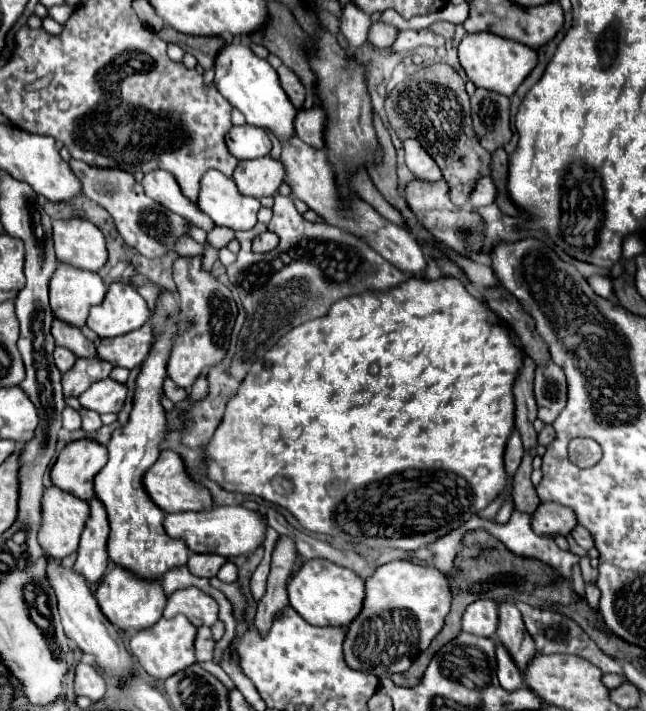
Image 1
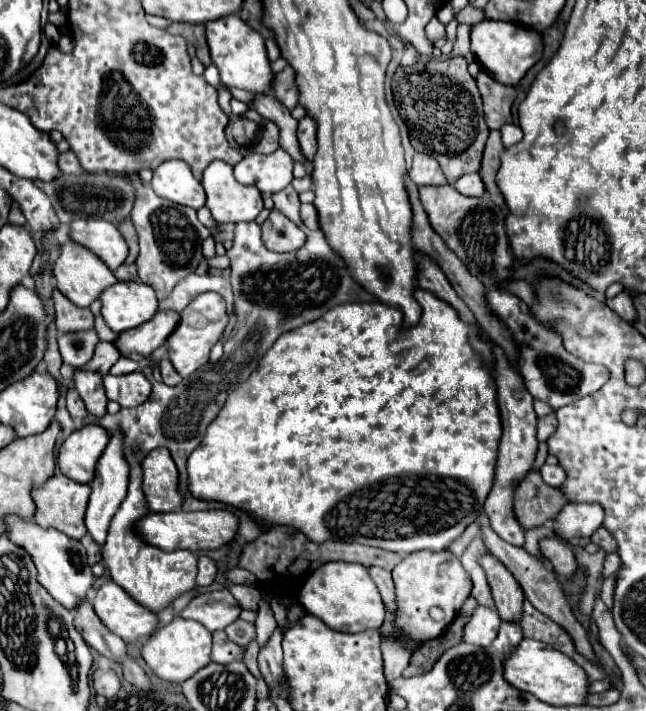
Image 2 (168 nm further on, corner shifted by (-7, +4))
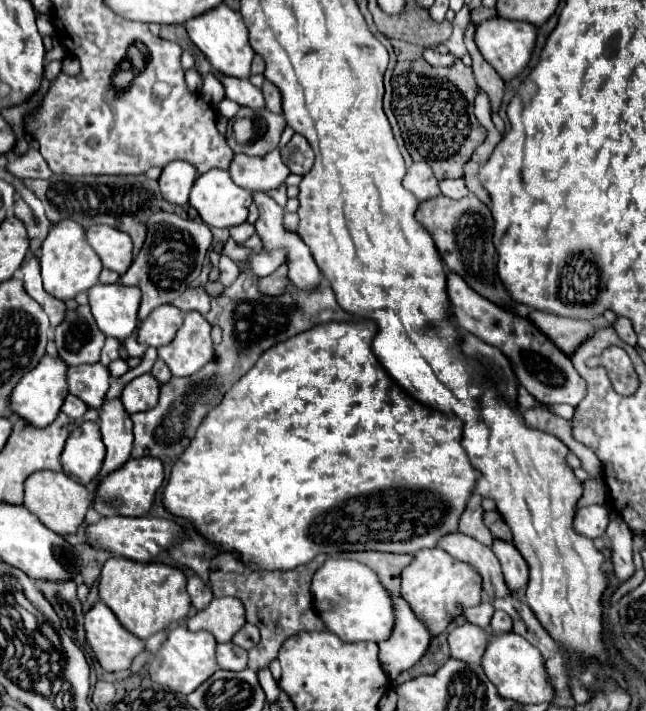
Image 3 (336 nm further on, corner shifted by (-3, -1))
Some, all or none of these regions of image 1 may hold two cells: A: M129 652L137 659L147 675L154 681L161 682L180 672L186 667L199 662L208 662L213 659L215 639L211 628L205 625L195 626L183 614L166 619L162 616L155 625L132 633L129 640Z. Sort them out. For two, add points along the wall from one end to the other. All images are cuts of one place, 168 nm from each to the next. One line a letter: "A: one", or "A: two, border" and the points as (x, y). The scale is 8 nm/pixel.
A: two, border (197, 626), (193, 640), (193, 650), (197, 660)

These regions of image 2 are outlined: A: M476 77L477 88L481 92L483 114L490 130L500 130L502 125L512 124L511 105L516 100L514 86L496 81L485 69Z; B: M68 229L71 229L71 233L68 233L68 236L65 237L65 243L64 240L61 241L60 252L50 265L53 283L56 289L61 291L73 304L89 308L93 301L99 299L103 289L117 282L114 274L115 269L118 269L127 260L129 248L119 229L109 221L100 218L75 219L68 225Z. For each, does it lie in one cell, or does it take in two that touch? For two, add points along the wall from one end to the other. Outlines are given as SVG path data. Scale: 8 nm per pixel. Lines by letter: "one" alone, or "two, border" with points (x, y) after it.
A: one
B: two, border (67, 236), (94, 252), (113, 272)

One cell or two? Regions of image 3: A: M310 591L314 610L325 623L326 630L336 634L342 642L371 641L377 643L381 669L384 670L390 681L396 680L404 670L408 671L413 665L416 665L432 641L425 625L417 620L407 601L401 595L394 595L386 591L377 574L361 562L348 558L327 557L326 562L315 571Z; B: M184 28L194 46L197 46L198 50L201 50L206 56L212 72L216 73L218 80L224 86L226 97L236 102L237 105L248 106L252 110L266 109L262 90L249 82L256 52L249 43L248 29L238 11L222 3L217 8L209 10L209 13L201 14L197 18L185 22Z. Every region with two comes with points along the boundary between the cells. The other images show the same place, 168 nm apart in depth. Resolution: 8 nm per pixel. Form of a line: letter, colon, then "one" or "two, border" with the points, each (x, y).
A: two, border (389, 592), (387, 594), (391, 600), (395, 620), (388, 636), (377, 643)
B: two, border (216, 74), (221, 73), (232, 77), (248, 79)

